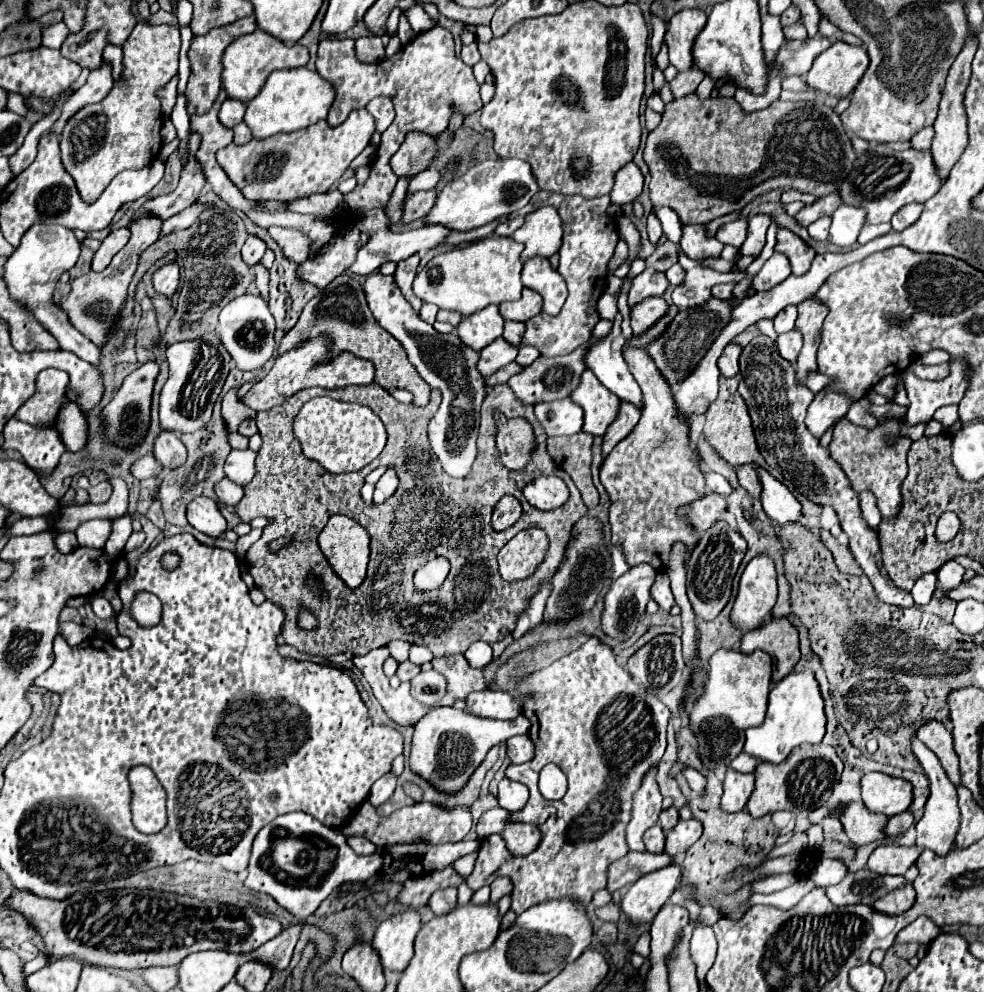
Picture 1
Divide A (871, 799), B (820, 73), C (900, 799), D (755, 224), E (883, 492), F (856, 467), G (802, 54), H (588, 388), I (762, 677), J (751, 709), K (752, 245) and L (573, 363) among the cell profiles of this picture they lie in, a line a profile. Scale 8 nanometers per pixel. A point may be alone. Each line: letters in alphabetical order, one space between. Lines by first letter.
A C
B
D K
E F
G
H
I J
L

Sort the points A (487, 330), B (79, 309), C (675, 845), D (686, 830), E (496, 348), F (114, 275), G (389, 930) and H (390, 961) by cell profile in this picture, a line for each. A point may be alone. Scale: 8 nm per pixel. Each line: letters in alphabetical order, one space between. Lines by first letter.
A
B F
C D
E
G H

